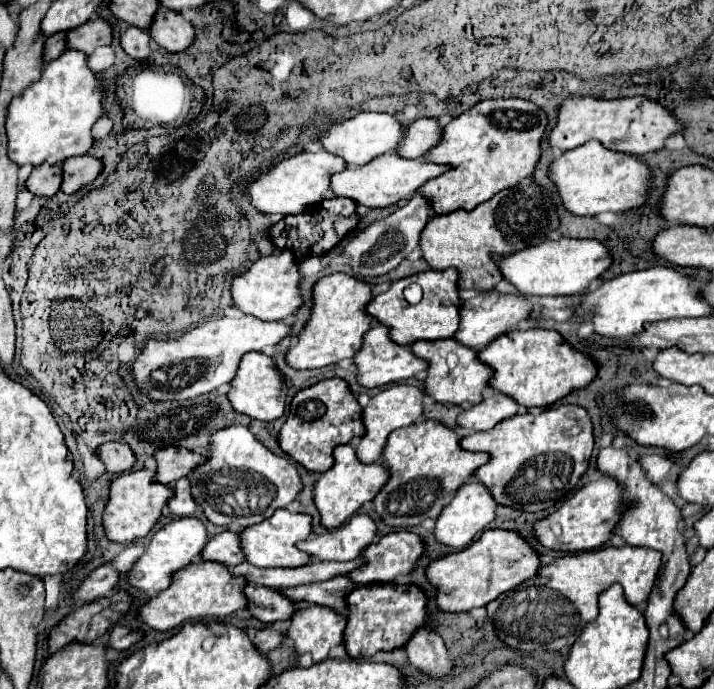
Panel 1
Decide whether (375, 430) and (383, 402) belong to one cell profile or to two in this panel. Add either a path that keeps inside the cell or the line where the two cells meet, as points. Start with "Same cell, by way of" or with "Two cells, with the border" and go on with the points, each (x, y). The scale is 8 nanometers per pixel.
Same cell, by way of (380, 426)

